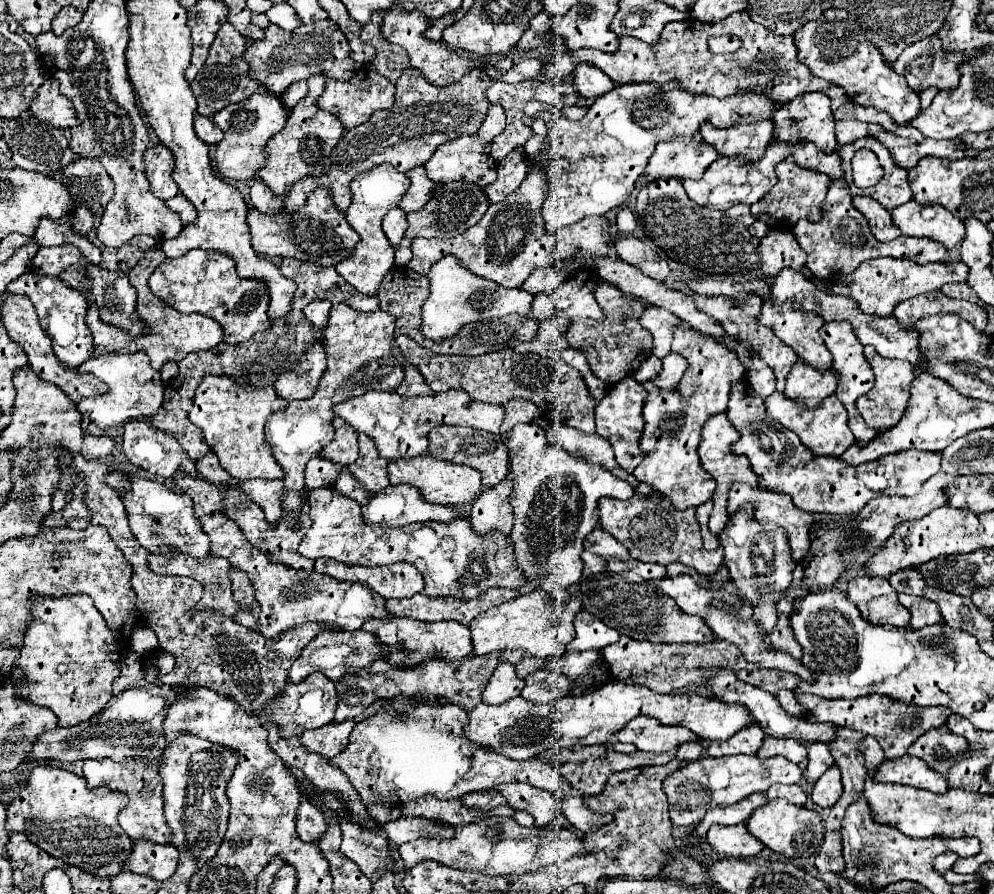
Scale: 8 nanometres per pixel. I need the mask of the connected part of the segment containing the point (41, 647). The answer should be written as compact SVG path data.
M83 594L67 598L37 598L31 608L31 614L33 620L27 628L25 642L21 646L21 656L15 662L15 670L11 670L11 682L17 688L15 692L27 702L51 708L59 718L59 726L75 726L77 722L89 720L109 702L113 680L121 672L121 654L113 650L117 646L111 630L93 606L93 600Z

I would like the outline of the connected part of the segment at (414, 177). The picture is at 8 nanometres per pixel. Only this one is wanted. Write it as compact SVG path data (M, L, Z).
M423 166L409 170L407 176L409 176L409 180L411 180L411 186L409 186L407 194L403 196L403 200L399 202L399 208L405 210L405 212L415 212L415 210L421 210L421 208L429 202L431 192L435 190L435 186L433 186L433 182L425 176Z

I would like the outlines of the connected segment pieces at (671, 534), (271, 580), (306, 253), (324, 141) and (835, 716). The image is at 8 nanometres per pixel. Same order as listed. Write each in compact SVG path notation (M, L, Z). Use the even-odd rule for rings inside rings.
M641 484L637 488L637 494L629 500L617 500L617 498L601 498L599 500L599 522L603 530L613 534L635 560L651 562L651 564L663 564L669 562L683 562L691 568L695 568L699 574L713 574L719 564L723 562L723 550L707 552L701 544L701 528L695 518L695 508L687 508L687 512L679 512L673 508L673 504L665 498L663 502L647 502L647 494L651 488L647 484ZM639 516L639 532L635 530L635 520Z
M209 514L201 518L201 528L211 538L211 554L223 556L231 562L233 568L245 570L255 588L255 598L261 606L259 632L265 638L279 638L291 626L301 626L303 622L333 624L341 630L359 630L369 618L385 618L385 598L375 590L363 584L337 582L335 578L319 572L293 570L283 564L271 564L257 548L253 548L247 538L241 534L239 526L231 522L225 514Z
M317 188L307 204L293 212L293 214L277 214L267 216L259 210L249 210L247 214L251 238L253 238L253 250L267 254L267 256L281 256L281 258L295 258L303 262L315 262L321 266L335 266L339 264L359 242L359 234L347 224L345 214L335 208L331 202L329 190Z
M315 74L307 80L307 96L289 112L287 124L281 132L277 132L269 144L267 144L267 164L257 172L257 176L275 192L275 196L285 196L287 190L305 176L317 176L329 170L331 166L331 152L337 146L343 126L341 122L331 114L315 106L317 98L323 94L327 84L327 74Z
M801 694L801 696L797 696L797 700L813 716L811 722L831 722L835 726L861 730L863 734L877 738L879 746L887 754L887 760L905 756L907 748L919 736L923 736L931 728L943 726L945 720L951 716L951 710L947 710L945 706L911 706L907 702L899 702L895 698L887 698L881 694L853 698L853 700L825 700L825 698L819 698L813 694Z

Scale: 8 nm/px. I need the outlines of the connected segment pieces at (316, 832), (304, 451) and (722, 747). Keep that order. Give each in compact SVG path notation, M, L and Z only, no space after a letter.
M303 798L297 810L297 834L305 842L317 842L319 836L325 832L325 818L317 804Z
M333 304L331 312L329 312L329 322L325 328L325 336L323 336L323 348L327 354L327 370L317 386L317 392L313 398L307 400L295 400L289 402L289 406L281 412L275 412L269 416L267 426L265 426L265 436L267 442L271 444L273 456L279 462L279 466L285 472L283 478L283 498L281 498L281 508L283 512L291 514L291 512L299 512L305 506L305 484L303 484L303 472L305 472L305 462L311 460L313 456L317 456L317 452L323 450L323 446L327 446L333 440L333 426L331 426L331 418L333 418L333 410L331 406L337 402L343 402L347 398L353 396L361 396L367 390L387 390L393 392L401 380L403 380L403 366L399 364L399 360L393 356L391 346L395 340L395 318L383 310L377 312L359 312L349 308L347 304Z
M753 724L753 726L739 730L725 742L709 742L709 746L705 748L705 754L713 758L733 756L733 754L755 754L761 746L763 736L765 736L763 730L757 724Z

